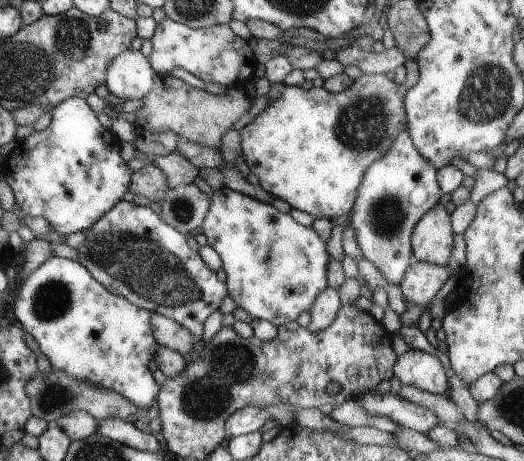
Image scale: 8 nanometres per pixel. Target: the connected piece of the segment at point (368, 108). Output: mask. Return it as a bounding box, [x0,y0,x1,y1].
[238,74,409,222]

